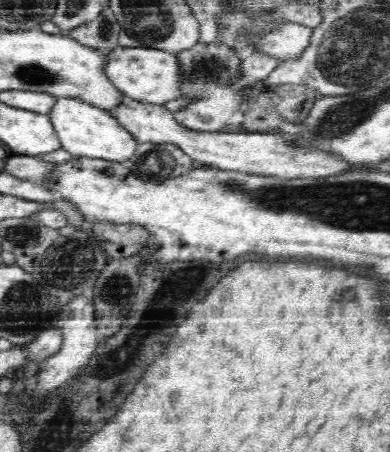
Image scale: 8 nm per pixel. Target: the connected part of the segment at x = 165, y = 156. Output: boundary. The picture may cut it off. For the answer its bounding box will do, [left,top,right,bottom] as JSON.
[122,142,193,183]

